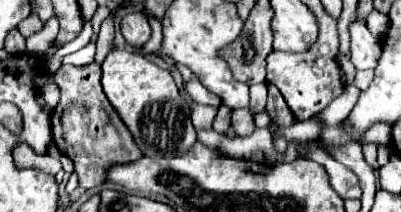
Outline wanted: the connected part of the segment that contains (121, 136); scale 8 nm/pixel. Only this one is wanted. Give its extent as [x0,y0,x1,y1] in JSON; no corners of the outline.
[52,62,144,190]

